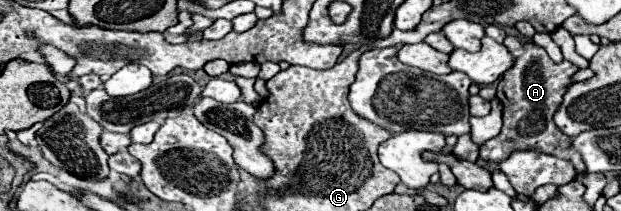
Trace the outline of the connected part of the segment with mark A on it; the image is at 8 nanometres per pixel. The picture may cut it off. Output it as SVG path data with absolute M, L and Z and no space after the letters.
M508 34L504 44L516 58L514 66L498 82L498 98L504 106L504 126L496 138L480 146L480 158L500 162L514 150L540 150L544 154L570 160L574 162L576 172L584 172L586 164L582 164L582 156L576 150L570 150L570 136L562 134L552 120L554 110L558 110L562 104L562 96L572 84L572 76L578 72L578 68L568 60L562 60L560 64L552 62L542 46L514 34Z

